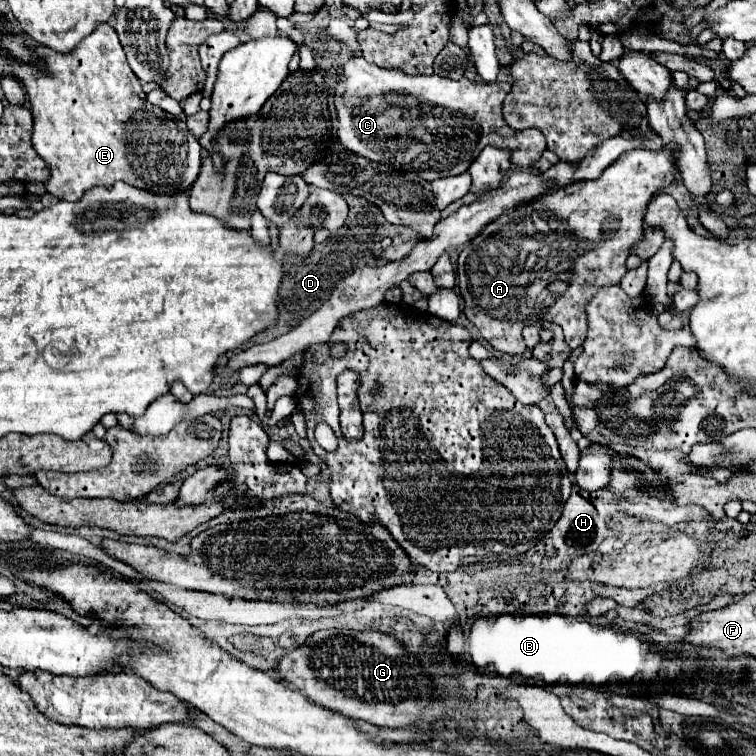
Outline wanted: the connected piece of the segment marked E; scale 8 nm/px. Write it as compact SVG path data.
M109 23L99 25L71 53L57 53L53 49L41 47L25 33L21 33L21 39L31 47L31 51L35 51L45 69L51 71L51 75L45 75L39 67L17 63L5 53L13 75L25 87L27 101L35 117L33 147L51 169L51 175L45 181L47 193L63 201L79 201L85 191L93 187L111 187L117 181L149 189L153 193L177 193L191 189L193 179L197 179L197 173L201 171L201 145L181 119L145 101L141 83L129 67L117 33Z

